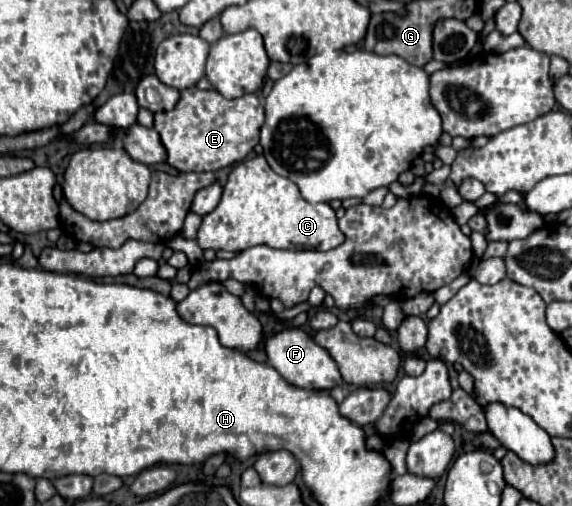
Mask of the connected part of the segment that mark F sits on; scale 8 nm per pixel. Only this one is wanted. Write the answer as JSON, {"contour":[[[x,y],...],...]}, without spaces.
{"contour":[[[284,329],[276,335],[272,335],[266,341],[266,353],[268,353],[268,365],[274,367],[294,387],[330,391],[342,383],[336,361],[328,355],[326,349],[316,345],[314,339],[308,333],[304,333],[302,329]]]}

